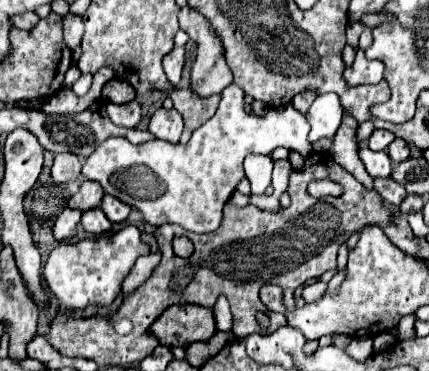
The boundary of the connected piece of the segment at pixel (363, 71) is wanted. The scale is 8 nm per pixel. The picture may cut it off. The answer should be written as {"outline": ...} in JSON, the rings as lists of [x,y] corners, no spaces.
{"outline":[[[363,50],[355,54],[353,66],[347,66],[343,78],[349,86],[359,84],[379,84],[383,80],[383,64],[379,60],[367,60]]]}

